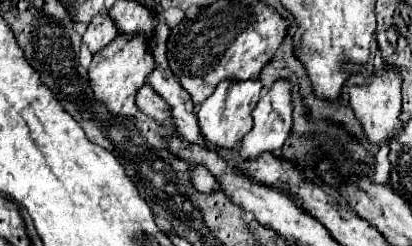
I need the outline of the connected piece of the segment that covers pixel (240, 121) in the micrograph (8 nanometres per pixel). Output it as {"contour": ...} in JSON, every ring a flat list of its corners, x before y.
{"contour":[[247,80,247,82,221,82,215,92,201,104,201,108,197,110,197,120,199,120,199,128,201,128,201,136,213,144,215,148,221,150,229,150,229,148,237,148,243,140,245,134,251,132,253,128,253,118,251,112,257,106,261,98,261,84]]}

